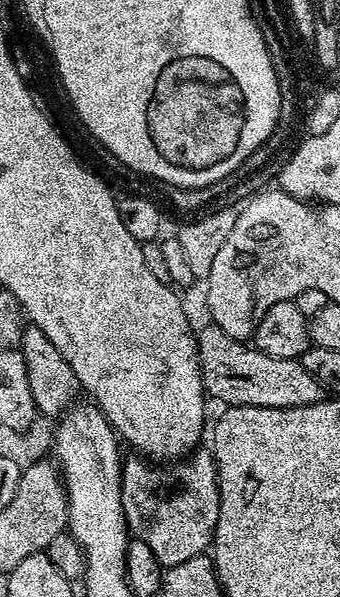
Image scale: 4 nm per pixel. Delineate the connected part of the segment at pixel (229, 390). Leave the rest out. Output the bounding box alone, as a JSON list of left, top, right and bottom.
[196,324,324,408]

